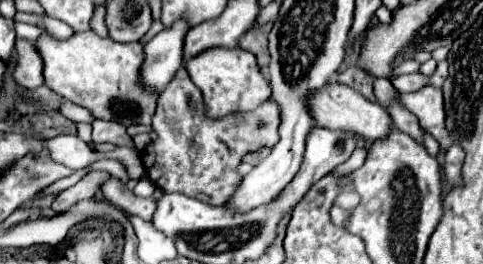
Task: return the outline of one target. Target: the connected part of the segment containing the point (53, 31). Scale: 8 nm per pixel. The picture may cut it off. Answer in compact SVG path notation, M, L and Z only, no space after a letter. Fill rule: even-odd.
M46 17L46 19L40 23L40 27L44 27L50 35L54 35L54 37L58 37L58 39L68 39L68 37L74 33L74 29L72 29L70 25L66 25L66 23L60 21L60 19L52 19L52 17Z

